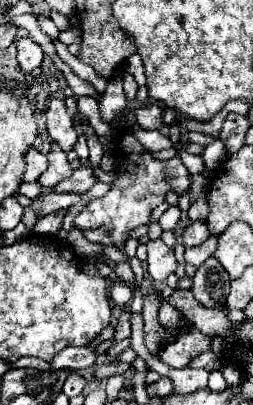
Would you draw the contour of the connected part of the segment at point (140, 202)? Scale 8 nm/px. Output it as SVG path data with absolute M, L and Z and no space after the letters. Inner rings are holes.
M121 131L117 135L117 145L115 153L119 153L119 169L117 175L111 183L111 189L107 191L105 197L93 199L77 217L75 217L75 227L79 229L95 229L103 225L115 239L115 247L123 249L123 243L127 241L127 233L139 225L147 225L151 219L151 211L159 207L169 191L175 191L177 195L185 195L189 191L191 175L181 163L179 155L171 159L157 159L151 151L147 151L133 133Z

